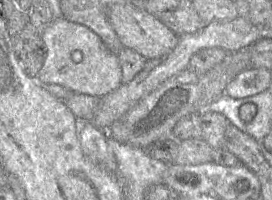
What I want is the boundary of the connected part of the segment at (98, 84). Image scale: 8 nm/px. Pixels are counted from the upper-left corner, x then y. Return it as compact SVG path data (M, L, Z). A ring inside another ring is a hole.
M59 17L44 29L41 38L46 48L46 58L38 73L42 82L97 97L104 97L123 84L117 55L88 27Z

